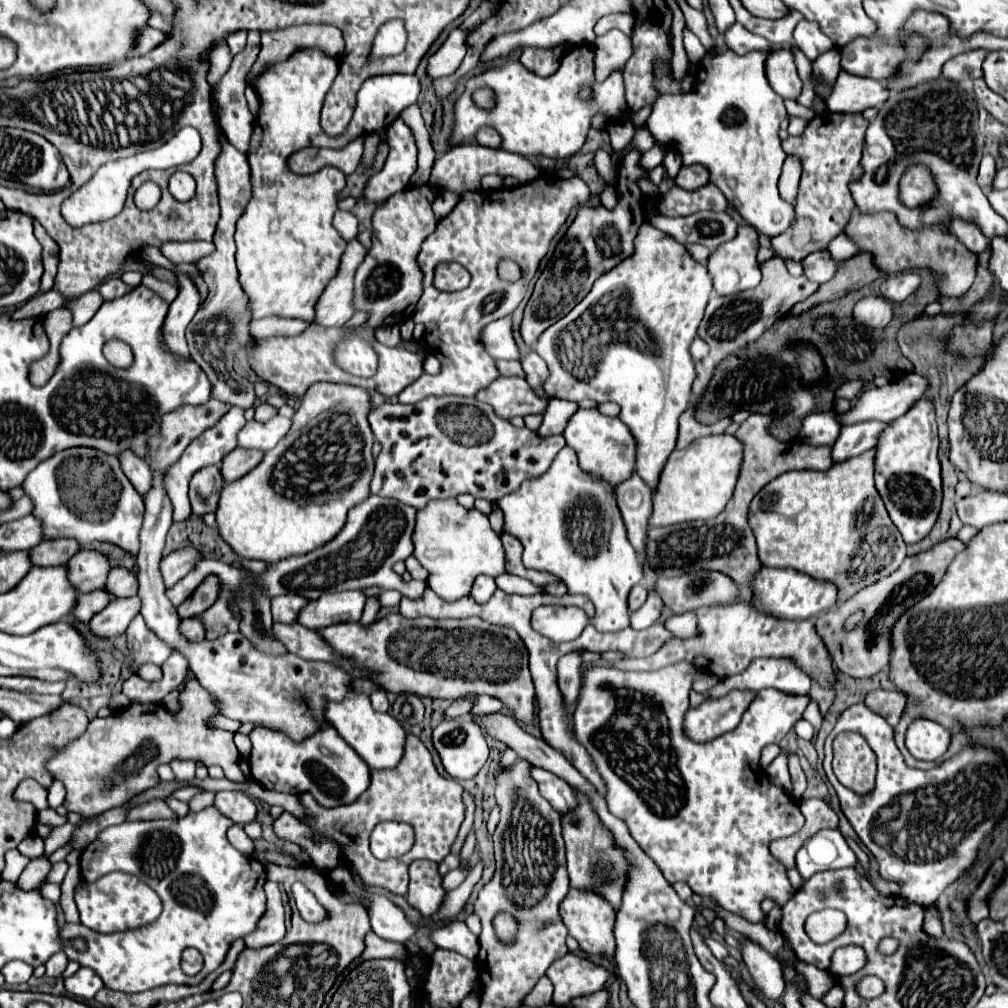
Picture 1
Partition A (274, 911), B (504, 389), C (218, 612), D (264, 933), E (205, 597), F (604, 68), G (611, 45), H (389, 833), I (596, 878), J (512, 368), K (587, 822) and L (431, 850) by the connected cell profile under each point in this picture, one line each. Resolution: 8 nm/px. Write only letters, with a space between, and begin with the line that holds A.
A D
B
C
E
F G
H
I K
J
L

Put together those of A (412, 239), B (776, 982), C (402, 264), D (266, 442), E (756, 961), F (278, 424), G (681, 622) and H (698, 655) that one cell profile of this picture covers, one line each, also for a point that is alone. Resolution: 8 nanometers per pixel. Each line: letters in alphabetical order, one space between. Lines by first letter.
A C
B E
D F
G
H

